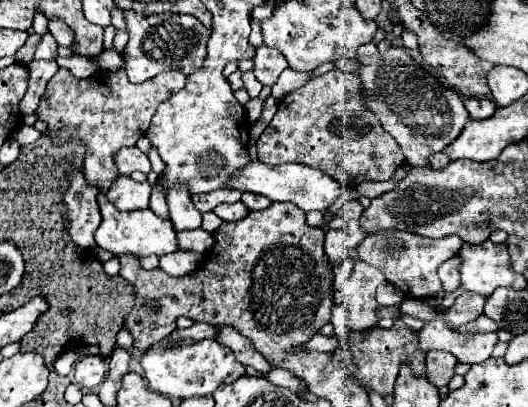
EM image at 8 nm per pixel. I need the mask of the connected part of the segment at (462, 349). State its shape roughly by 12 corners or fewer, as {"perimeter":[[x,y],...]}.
{"perimeter":[[430,320],[418,332],[424,352],[444,350],[458,362],[486,362],[496,332],[468,340],[442,320]]}

